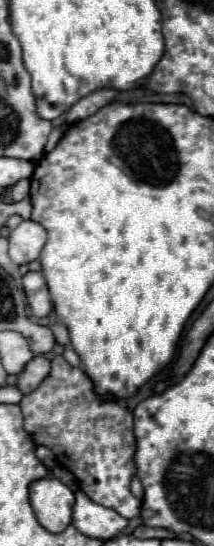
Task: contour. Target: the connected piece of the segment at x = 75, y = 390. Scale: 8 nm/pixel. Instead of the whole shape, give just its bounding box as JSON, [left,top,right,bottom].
[20,356,142,518]

